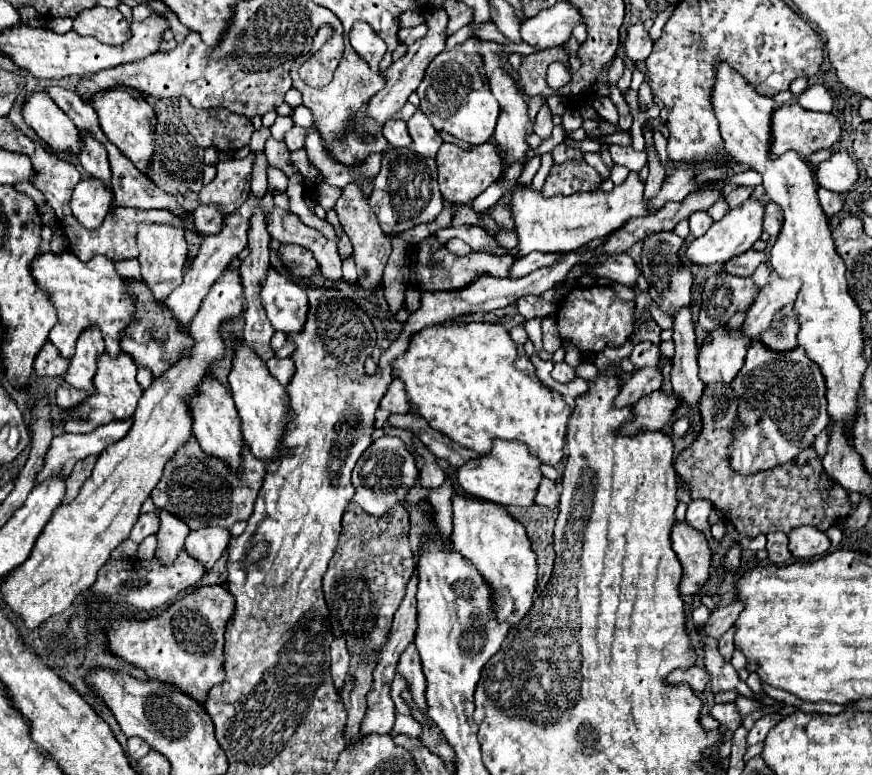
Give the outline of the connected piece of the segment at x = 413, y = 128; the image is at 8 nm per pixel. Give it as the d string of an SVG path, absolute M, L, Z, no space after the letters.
M415 112L415 116L407 122L407 128L413 138L413 150L421 156L435 158L443 140L437 130L433 130L429 118L425 118L423 112Z

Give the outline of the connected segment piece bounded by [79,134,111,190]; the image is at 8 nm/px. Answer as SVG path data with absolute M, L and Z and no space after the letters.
M81 134L85 146L79 154L79 162L85 172L89 172L93 178L105 182L105 186L111 190L111 170L109 170L109 160L107 160L107 150L103 148L101 142L95 138Z

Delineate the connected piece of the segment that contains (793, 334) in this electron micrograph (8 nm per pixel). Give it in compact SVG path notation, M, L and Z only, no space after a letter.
M783 308L775 314L771 328L761 334L761 342L765 342L771 350L791 350L797 346L797 320L789 308Z

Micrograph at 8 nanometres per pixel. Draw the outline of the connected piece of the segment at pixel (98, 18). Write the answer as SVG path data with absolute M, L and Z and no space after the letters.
M105 6L81 10L73 22L73 30L81 36L93 36L103 44L125 44L131 38L125 16L117 8Z

